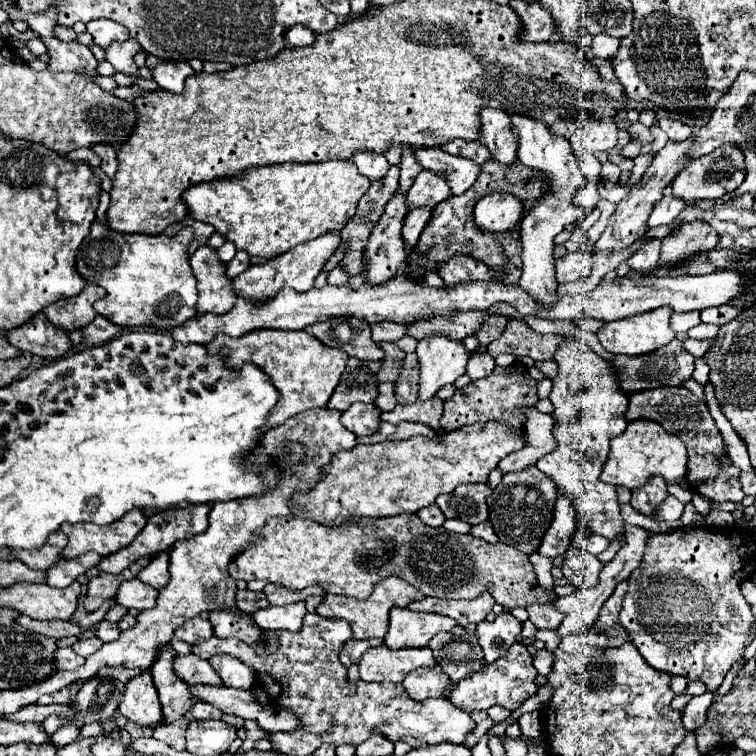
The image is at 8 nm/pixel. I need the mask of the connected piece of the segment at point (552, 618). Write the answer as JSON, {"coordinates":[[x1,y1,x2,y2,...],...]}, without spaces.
{"coordinates":[[551,603,529,605,527,613,529,613,529,621,537,629,557,629,561,625,561,621,563,621,563,613,557,611]]}

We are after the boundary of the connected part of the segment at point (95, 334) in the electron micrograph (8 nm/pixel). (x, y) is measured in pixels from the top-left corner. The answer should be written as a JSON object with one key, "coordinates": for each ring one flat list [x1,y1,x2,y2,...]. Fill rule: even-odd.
{"coordinates":[[97,315,91,323,87,323,85,327,81,327,81,333,83,333,83,341,81,345,85,347,97,347,97,345,103,345,111,339,115,339,123,329,113,325,109,319]]}

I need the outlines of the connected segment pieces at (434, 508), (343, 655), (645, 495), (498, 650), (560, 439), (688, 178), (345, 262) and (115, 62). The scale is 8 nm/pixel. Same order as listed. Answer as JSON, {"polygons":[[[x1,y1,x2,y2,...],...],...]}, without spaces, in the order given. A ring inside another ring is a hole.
{"polygons":[[[433,503,429,507,423,507,417,515,429,527,441,527,445,523,445,517,443,517,443,513,441,513,441,509,439,509,437,503]],[[351,639,345,643,345,647,341,649,339,653,339,661,345,665,345,667,351,667,355,663,361,661,361,655,377,645,381,645,383,639,365,639,365,641,357,641,357,639]],[[659,477,649,479,649,483,637,491,633,491,631,497,631,505,635,511,639,511,641,515,653,515,659,505,663,503,663,499,667,497,667,485,665,481]],[[501,613,495,617,495,621,483,621,477,625,475,635,479,639,479,645,485,653,485,663,493,663,495,659,503,657,507,649,519,639,521,623,511,613]],[[565,337,565,343,557,347,557,355,553,359,557,363,557,375,551,379,553,389,549,393,549,401,555,407,553,435,557,439,557,447,553,453,539,459,537,467,557,485,561,495,571,499,583,529,613,541,615,537,623,537,625,523,619,513,617,489,601,483,599,475,609,455,609,441,621,435,627,427,625,407,629,405,629,397,621,391,621,387,617,387,617,377,609,363,593,353,585,341],[579,411,583,411,581,417,577,417]],[[721,145,717,151,689,163,675,179,673,179,673,197,683,199,685,203,693,203,699,199,721,199,725,193,737,189,745,179,745,157,735,145]],[[391,167,381,181,371,183,367,193,359,199,355,215,339,231,341,243,347,243,345,257,339,261,339,267,343,267,351,277,361,273,363,247,367,245,373,227,379,223,385,211,385,205,397,191,397,185,399,185,399,169]],[[129,39,125,43,111,43,111,47,105,49,105,57,107,61,119,71,119,73,127,73,127,75,135,75,137,67,133,61,133,55,141,51,141,45,135,39]]]}

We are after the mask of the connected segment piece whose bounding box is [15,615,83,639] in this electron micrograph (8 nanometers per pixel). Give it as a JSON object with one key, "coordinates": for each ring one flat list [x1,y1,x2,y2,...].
{"coordinates":[[25,615,15,619,21,627,45,635,45,637,53,637,53,639,61,639,61,637,77,637,79,633,83,633,81,627,77,627,75,623,69,621,37,621,37,619,29,619]]}

